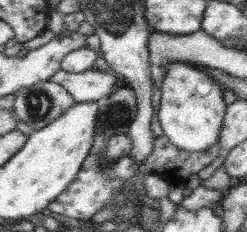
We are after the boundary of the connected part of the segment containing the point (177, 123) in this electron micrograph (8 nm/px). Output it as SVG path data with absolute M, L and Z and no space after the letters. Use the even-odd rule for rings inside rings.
M184 62L165 66L158 121L170 143L186 151L206 151L220 141L226 103L220 87L210 76Z

